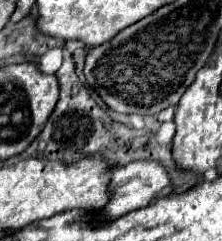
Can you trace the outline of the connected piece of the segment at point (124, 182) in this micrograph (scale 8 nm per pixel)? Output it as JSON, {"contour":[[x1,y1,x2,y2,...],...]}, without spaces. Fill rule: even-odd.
{"contour":[[135,160,113,170,111,200,101,210,101,220,117,218,131,210,145,208,151,200,169,186,169,174,161,162]]}

